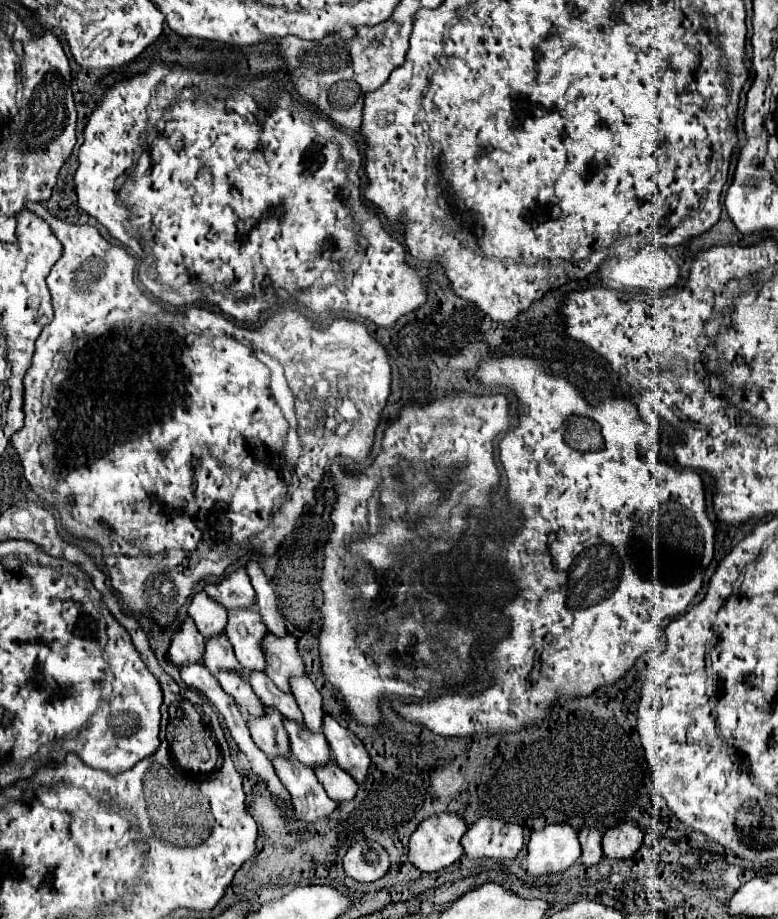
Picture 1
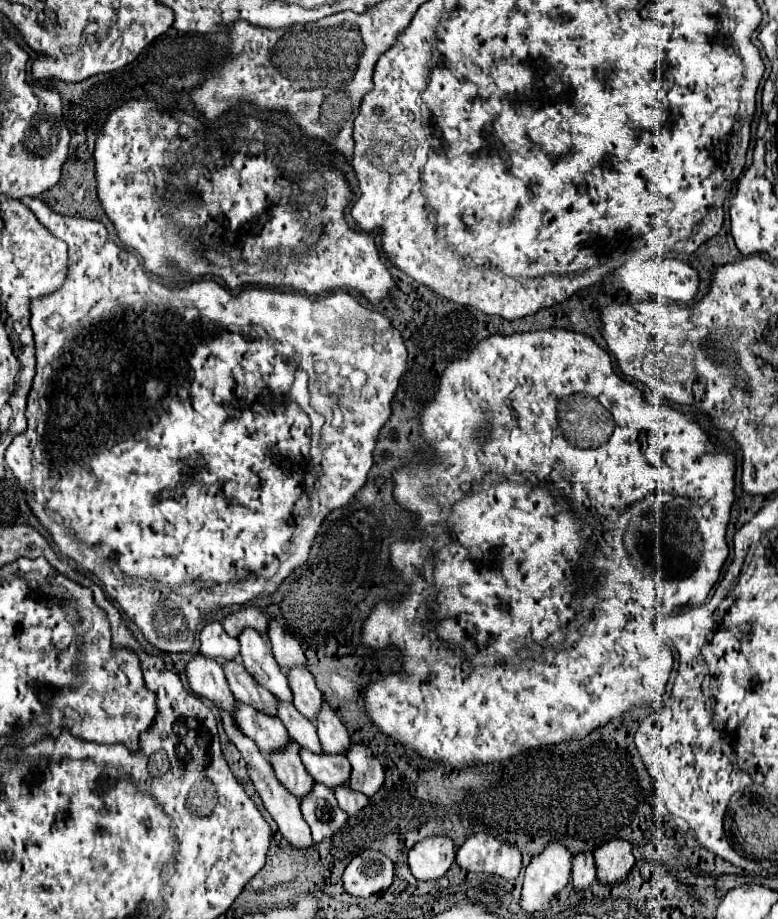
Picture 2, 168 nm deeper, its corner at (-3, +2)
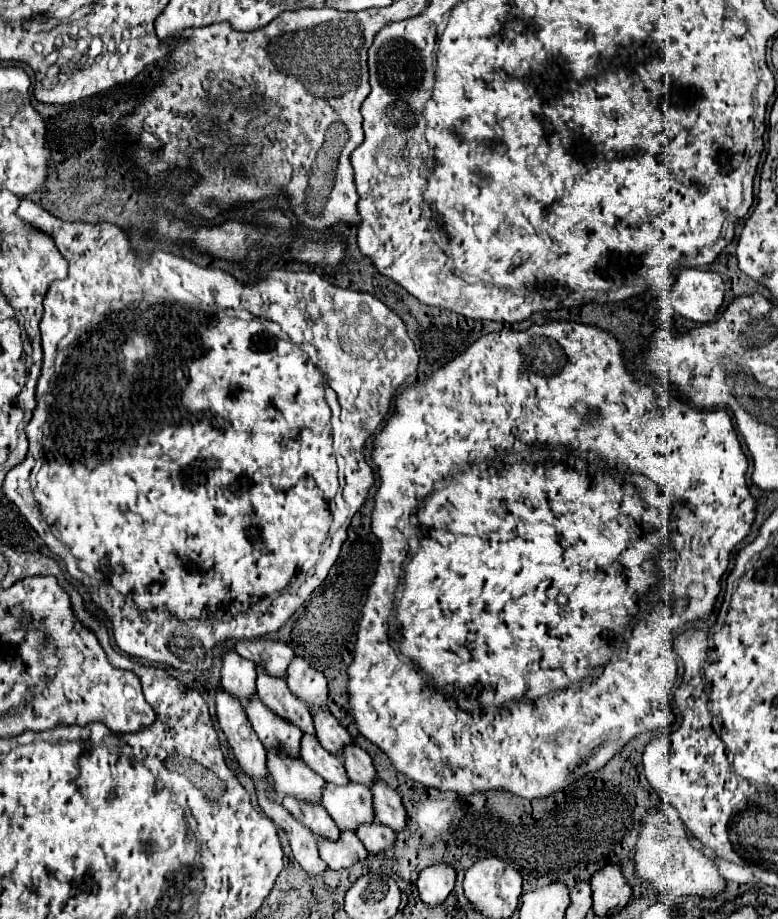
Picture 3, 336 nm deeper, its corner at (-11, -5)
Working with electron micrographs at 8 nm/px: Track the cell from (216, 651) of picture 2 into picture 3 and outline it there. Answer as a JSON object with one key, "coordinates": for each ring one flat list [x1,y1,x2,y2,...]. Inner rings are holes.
{"coordinates":[[234,650,222,652,222,686,232,692,242,706,256,692,256,672,254,662,240,658]]}

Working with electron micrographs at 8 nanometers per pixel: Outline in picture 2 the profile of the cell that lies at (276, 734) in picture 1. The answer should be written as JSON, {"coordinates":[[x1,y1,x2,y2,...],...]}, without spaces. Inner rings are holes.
{"coordinates":[[292,741,292,747,288,747,288,751,284,751,284,755,274,755,268,761,270,761,280,785,284,785,296,799,304,799,306,795,310,795,314,779,306,773,298,751,300,751,300,747]]}

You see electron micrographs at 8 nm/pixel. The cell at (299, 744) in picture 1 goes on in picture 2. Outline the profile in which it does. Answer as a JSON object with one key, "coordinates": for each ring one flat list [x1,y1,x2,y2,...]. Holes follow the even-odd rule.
{"coordinates":[[300,749,300,759,306,771,312,775,316,783,326,785,328,789,336,789,348,783,350,779,350,763,346,755,312,755,312,751]]}

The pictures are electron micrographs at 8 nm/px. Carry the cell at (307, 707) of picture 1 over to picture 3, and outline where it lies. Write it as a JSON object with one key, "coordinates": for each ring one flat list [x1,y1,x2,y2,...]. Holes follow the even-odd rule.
{"coordinates":[[356,744,344,746,342,760,344,760,344,768,348,772,348,778,352,782,362,782,362,784,370,786,372,780,376,778,376,770,372,766,372,758,362,748,358,748]]}

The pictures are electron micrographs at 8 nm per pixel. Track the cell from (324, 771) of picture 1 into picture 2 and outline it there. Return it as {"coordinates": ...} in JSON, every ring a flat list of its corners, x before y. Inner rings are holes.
{"coordinates":[[340,787,340,791,334,793,336,799,338,799,338,805,340,809,350,815,350,817,356,817,366,805,368,805,368,797,364,795,356,795,350,787]]}

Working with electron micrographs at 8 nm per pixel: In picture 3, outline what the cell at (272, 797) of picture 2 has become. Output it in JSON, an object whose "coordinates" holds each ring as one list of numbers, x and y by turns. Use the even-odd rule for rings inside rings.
{"coordinates":[[254,782,254,784,256,784,256,794,258,794,260,808,264,810,264,814,276,826,280,826,286,832,296,862,308,874,320,874,320,872,324,872,328,866,318,856,316,836,306,826,300,826,300,822,296,822,296,818,292,818,292,814,288,814,288,810,284,810,282,804,272,802,272,798,268,798,268,786,272,786,272,782]]}

